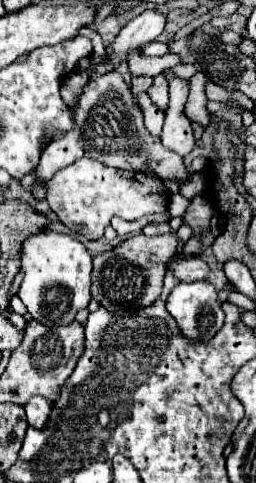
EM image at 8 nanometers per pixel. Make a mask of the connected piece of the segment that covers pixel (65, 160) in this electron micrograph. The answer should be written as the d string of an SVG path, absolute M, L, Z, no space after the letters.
M114 70L106 72L94 80L88 80L82 94L78 96L76 106L70 108L74 118L74 128L64 134L64 138L56 138L56 142L50 142L40 156L40 164L34 170L36 184L34 184L34 198L46 200L46 188L44 184L52 180L52 176L76 162L78 158L94 158L106 166L120 168L120 170L132 170L132 172L152 172L160 180L176 180L182 188L192 172L184 166L184 160L180 154L164 148L160 138L152 136L144 126L142 110L136 106L130 86L124 82L124 78Z

